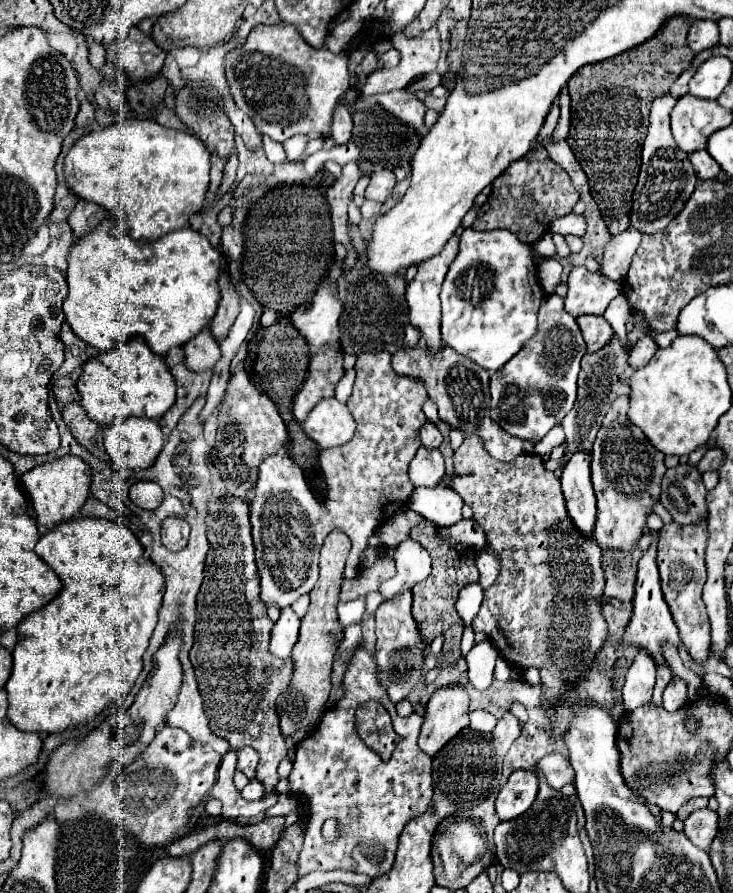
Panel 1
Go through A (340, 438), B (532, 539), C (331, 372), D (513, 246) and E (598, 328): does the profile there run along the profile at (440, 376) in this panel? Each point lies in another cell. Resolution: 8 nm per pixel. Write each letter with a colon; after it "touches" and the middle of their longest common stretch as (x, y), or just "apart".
A: apart
B: touches (491, 455)
C: apart
D: touches (468, 357)
E: apart

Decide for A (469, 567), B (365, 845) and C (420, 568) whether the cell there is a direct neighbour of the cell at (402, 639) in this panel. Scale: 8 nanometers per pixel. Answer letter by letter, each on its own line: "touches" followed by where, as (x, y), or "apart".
A: touches (416, 620)
B: touches (383, 685)
C: touches (396, 594)

